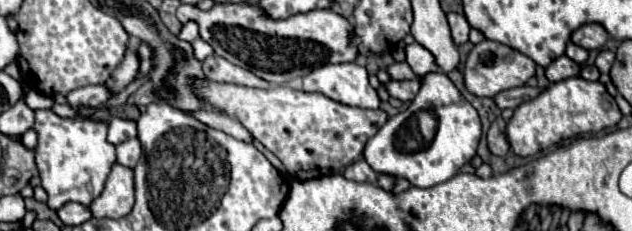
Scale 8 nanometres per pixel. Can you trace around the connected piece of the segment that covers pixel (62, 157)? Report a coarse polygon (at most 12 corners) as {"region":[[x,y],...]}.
{"region":[[36,110],[48,208],[88,206],[116,162],[108,120]]}

